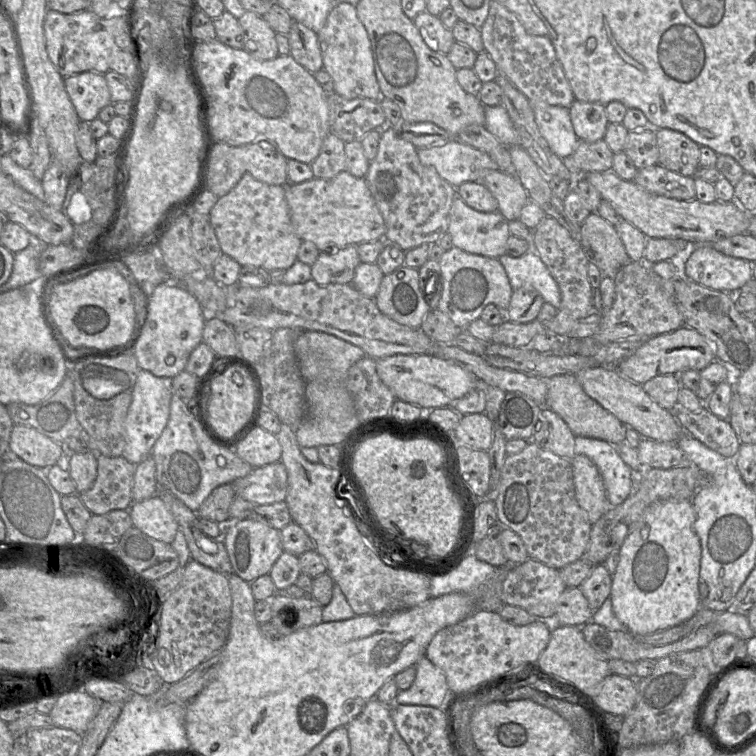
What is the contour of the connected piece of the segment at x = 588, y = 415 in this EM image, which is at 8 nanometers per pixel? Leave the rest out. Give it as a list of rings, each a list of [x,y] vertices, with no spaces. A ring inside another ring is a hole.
[[[575,374],[554,376],[547,380],[547,386],[548,392],[544,407],[558,414],[575,436],[600,439],[613,445],[626,440],[626,429],[630,427],[624,425],[616,416],[589,397]]]

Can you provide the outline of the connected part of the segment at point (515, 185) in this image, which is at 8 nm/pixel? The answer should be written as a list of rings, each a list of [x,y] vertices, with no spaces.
[[[493,170],[481,180],[498,201],[498,212],[507,221],[518,220],[524,205],[530,200],[525,188],[513,173]]]

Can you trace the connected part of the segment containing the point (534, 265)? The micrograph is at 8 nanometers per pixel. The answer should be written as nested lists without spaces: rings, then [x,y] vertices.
[[[533,235],[529,243],[528,251],[521,257],[511,257],[504,254],[498,258],[503,265],[512,290],[526,288],[534,289],[556,309],[560,307],[561,295],[556,281],[540,259],[533,244]]]

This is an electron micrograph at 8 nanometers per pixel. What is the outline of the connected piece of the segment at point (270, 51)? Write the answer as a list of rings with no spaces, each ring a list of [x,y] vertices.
[[[245,11],[238,19],[243,30],[243,49],[258,60],[272,60],[279,55],[276,32],[258,14]]]

